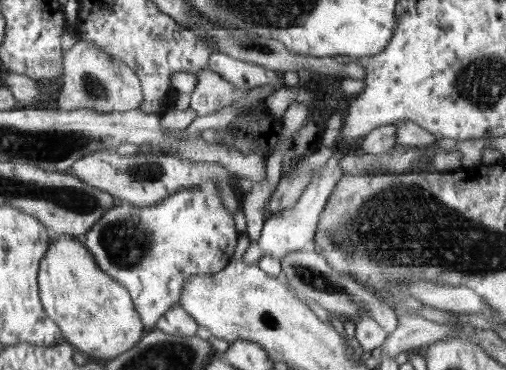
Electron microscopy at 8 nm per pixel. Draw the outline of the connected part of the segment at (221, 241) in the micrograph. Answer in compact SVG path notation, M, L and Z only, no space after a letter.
M206 181L197 189L184 189L171 194L154 206L139 207L118 201L114 208L107 210L106 216L100 217L92 225L81 240L99 267L130 291L144 326L154 329L161 316L179 305L183 285L193 274L216 274L227 268L239 240L238 229L230 213L232 210L241 210L238 192L221 195L214 181Z

